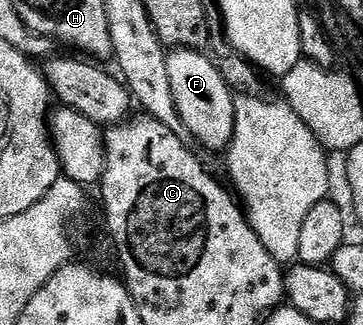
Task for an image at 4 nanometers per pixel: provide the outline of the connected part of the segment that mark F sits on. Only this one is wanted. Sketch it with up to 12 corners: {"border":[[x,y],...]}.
{"border":[[197,49],[168,52],[185,127],[207,149],[234,137],[236,94]]}

